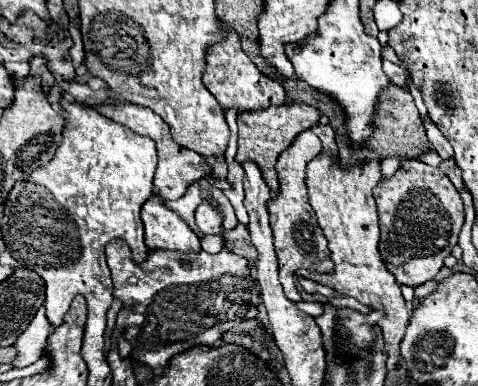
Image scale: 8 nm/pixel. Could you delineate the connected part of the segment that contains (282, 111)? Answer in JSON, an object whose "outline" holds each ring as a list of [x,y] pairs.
{"outline":[[[296,102],[272,106],[272,108],[266,108],[262,112],[242,112],[242,114],[238,114],[238,154],[236,154],[236,162],[238,164],[244,164],[246,160],[256,162],[258,168],[262,170],[262,174],[266,174],[266,182],[270,182],[272,194],[278,194],[278,176],[276,176],[274,164],[276,164],[280,152],[284,152],[300,132],[318,124],[318,118],[320,118],[320,112],[314,106],[296,104]]]}

